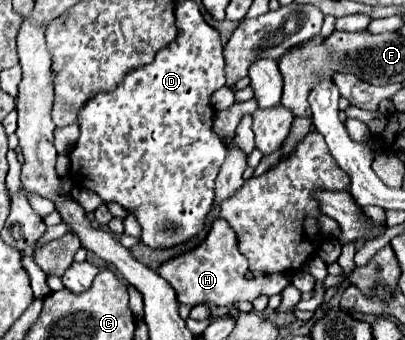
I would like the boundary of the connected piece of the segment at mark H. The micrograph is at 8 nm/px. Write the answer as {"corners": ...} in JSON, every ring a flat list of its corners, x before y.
{"corners":[[218,218,218,220,214,220,212,230,208,232,206,240,196,250,186,252,186,254,162,264,158,274,176,290,178,302,188,304,188,306,206,304,206,302,214,304,214,306,228,306,228,304,232,306,234,302,240,302,240,300,252,302,258,296,271,297,282,294,282,290,291,283,285,273,274,273,246,280,244,278,246,270,248,270,248,262,236,248,236,236,234,236,232,228,228,228,226,220]]}

